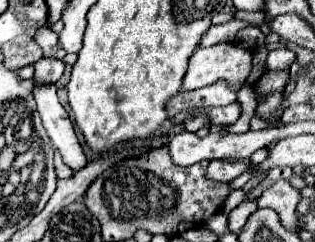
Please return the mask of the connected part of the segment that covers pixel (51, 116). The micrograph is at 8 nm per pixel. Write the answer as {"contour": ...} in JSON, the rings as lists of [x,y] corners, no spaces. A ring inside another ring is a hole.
{"contour":[[[34,86],[34,100],[38,104],[44,128],[48,130],[48,136],[54,142],[56,150],[62,154],[64,164],[70,166],[74,172],[82,170],[88,162],[68,118],[68,112],[58,102],[56,86]]]}

